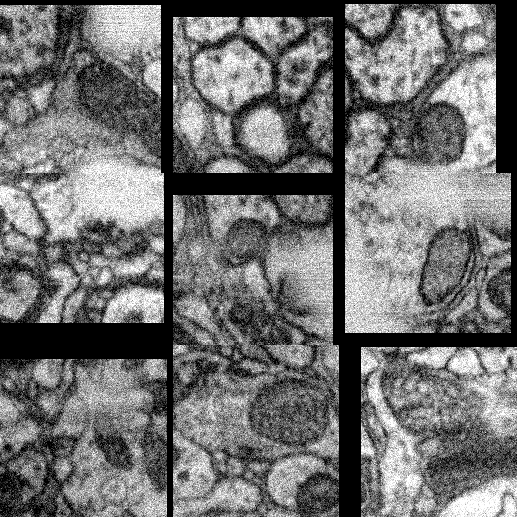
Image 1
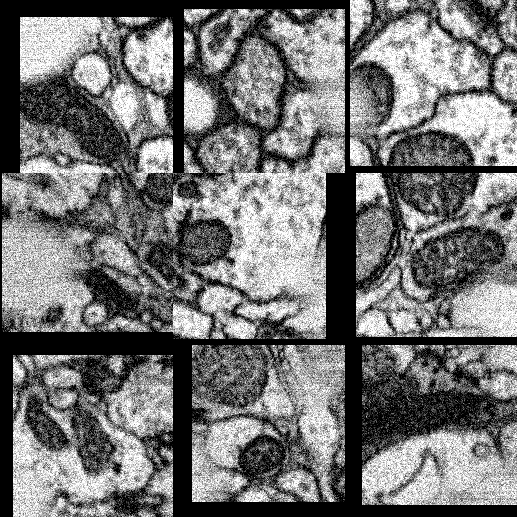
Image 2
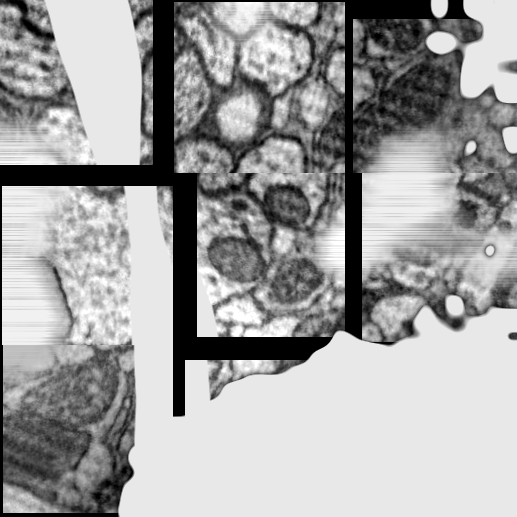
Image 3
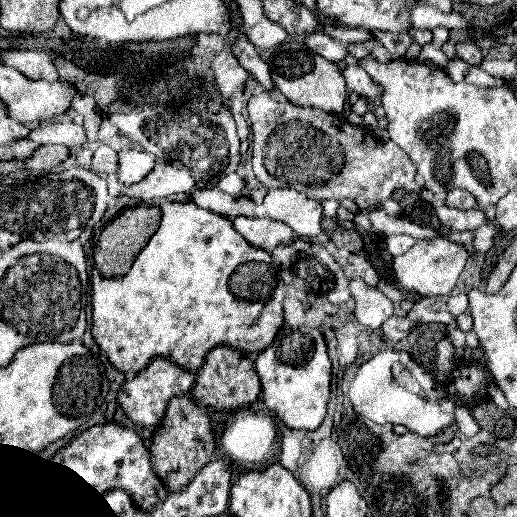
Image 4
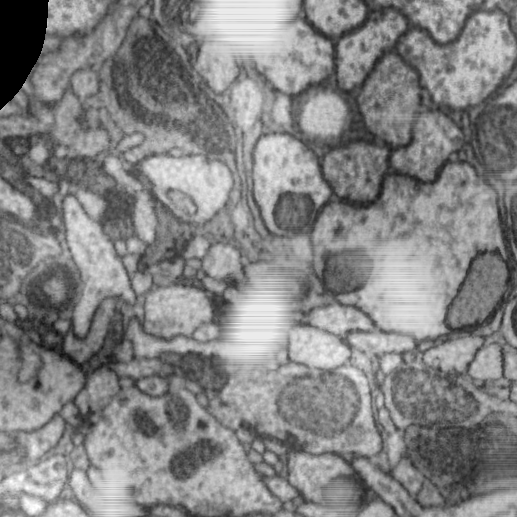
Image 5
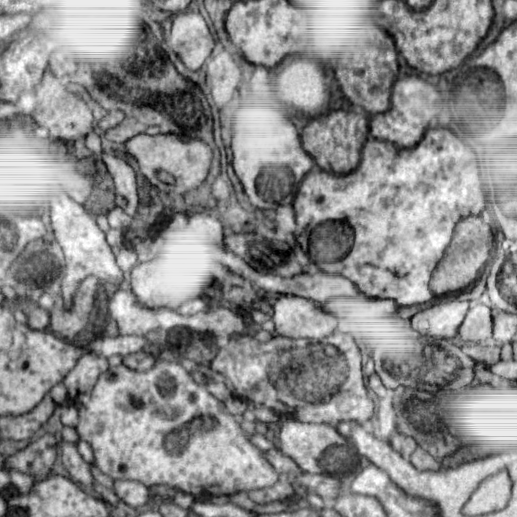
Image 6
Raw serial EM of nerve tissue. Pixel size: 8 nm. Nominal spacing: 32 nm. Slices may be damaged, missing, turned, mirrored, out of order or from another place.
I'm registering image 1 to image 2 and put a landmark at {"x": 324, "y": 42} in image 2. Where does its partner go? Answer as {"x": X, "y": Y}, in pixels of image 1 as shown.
{"x": 393, "y": 65}

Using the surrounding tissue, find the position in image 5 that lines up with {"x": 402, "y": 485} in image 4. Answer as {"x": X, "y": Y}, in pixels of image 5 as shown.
{"x": 165, "y": 94}

